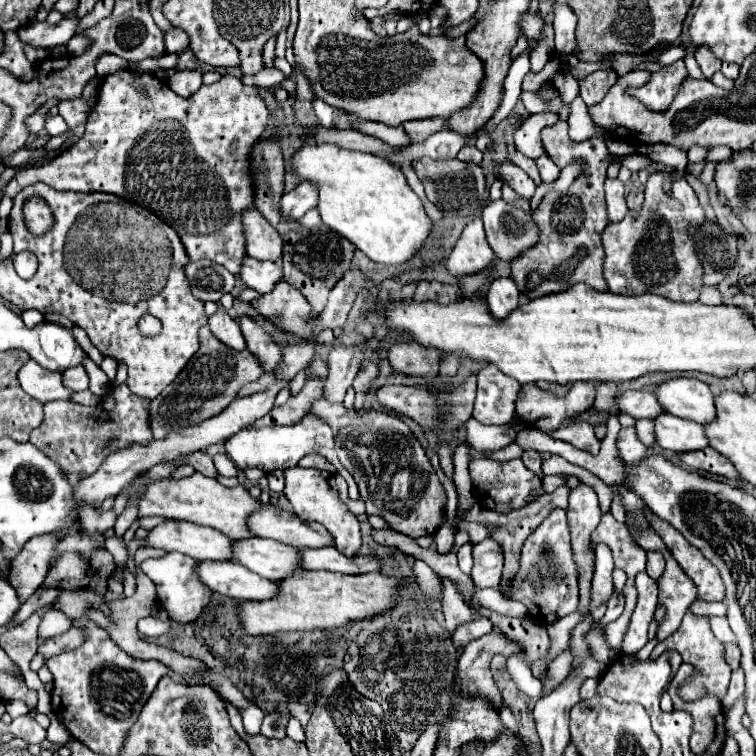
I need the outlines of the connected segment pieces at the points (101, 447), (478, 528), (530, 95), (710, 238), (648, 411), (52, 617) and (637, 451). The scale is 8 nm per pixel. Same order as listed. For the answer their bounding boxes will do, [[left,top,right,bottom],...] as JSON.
[[30,384,154,486],[458,520,490,542],[522,90,564,114],[692,220,740,286],[614,390,664,418],[38,610,72,640],[618,428,646,466]]

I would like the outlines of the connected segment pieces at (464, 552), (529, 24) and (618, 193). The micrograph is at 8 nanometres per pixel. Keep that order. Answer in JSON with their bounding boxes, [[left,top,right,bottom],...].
[[458,544,472,574],[522,14,544,38],[606,180,628,222]]

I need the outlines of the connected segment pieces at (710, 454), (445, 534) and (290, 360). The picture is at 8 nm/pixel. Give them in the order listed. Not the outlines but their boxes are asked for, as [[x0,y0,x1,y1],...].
[[678,448,740,478],[434,526,454,554],[276,342,314,378]]

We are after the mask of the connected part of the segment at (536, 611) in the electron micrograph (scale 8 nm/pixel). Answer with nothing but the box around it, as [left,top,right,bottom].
[508,508,580,626]

